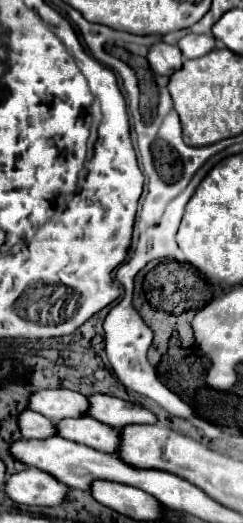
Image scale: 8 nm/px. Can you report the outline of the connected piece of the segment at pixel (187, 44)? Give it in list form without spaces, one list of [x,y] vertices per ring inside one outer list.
[[[188,33],[186,37],[182,37],[178,41],[178,47],[182,51],[182,55],[186,59],[196,59],[196,57],[202,57],[206,53],[210,53],[214,49],[214,37],[212,35],[194,35],[194,33]]]

